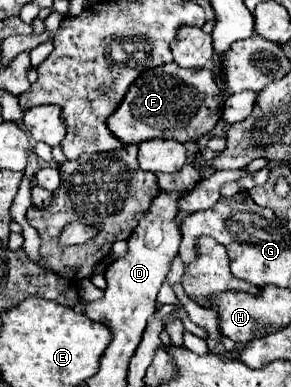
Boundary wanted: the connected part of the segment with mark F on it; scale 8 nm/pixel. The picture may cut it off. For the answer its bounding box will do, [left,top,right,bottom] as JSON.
[110,62,220,144]

